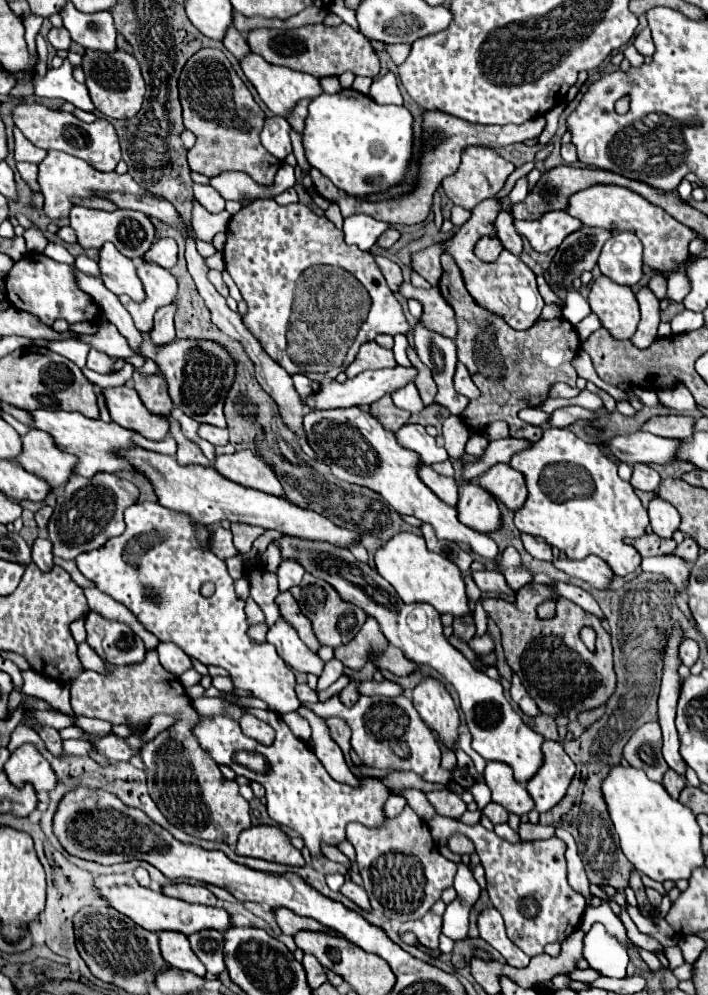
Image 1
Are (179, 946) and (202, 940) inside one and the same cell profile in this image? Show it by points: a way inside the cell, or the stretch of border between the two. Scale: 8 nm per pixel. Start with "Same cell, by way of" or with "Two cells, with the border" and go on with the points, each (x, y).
Two cells, with the border (187, 936), (193, 953), (197, 955), (197, 957), (201, 960), (201, 963), (206, 967), (208, 976)

